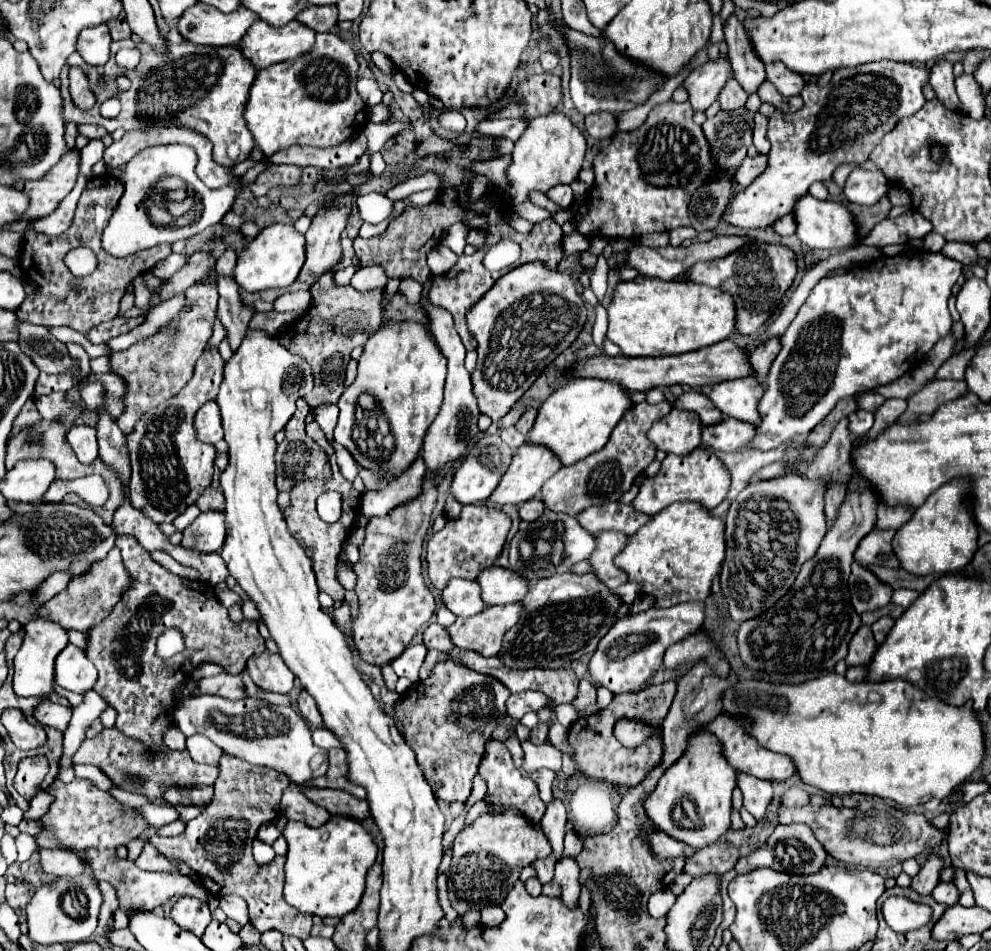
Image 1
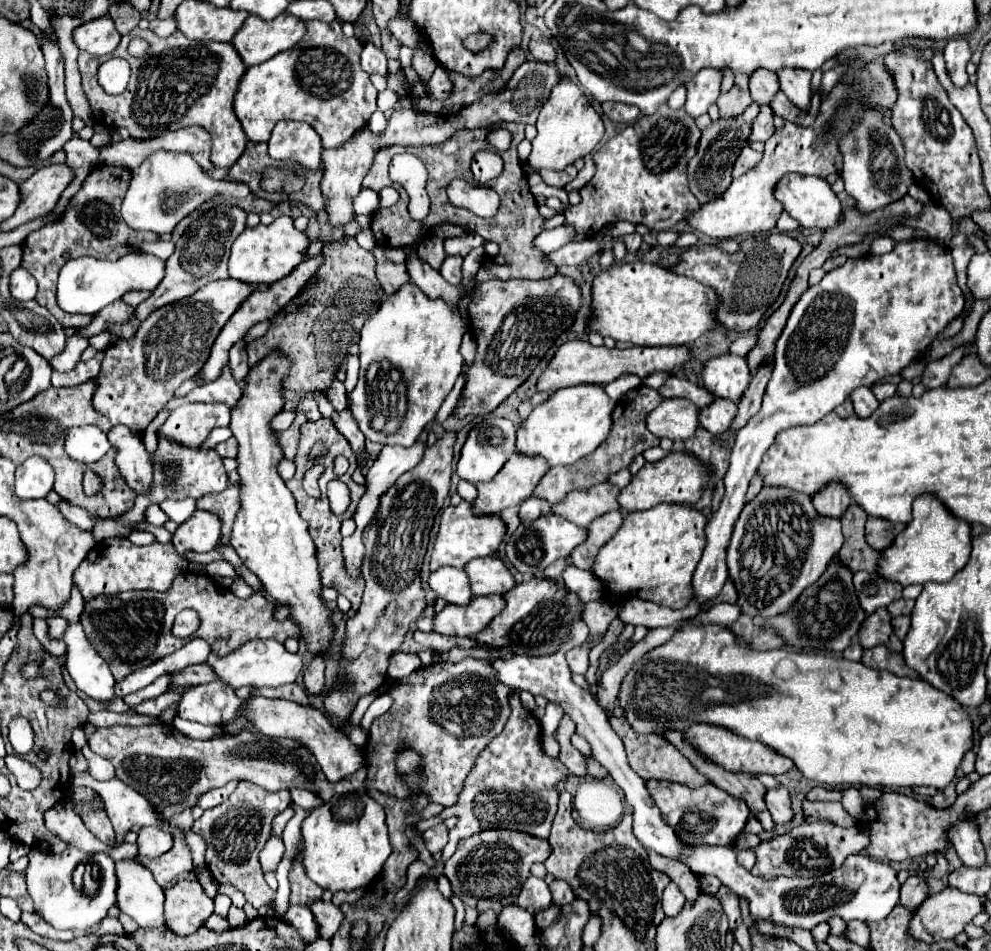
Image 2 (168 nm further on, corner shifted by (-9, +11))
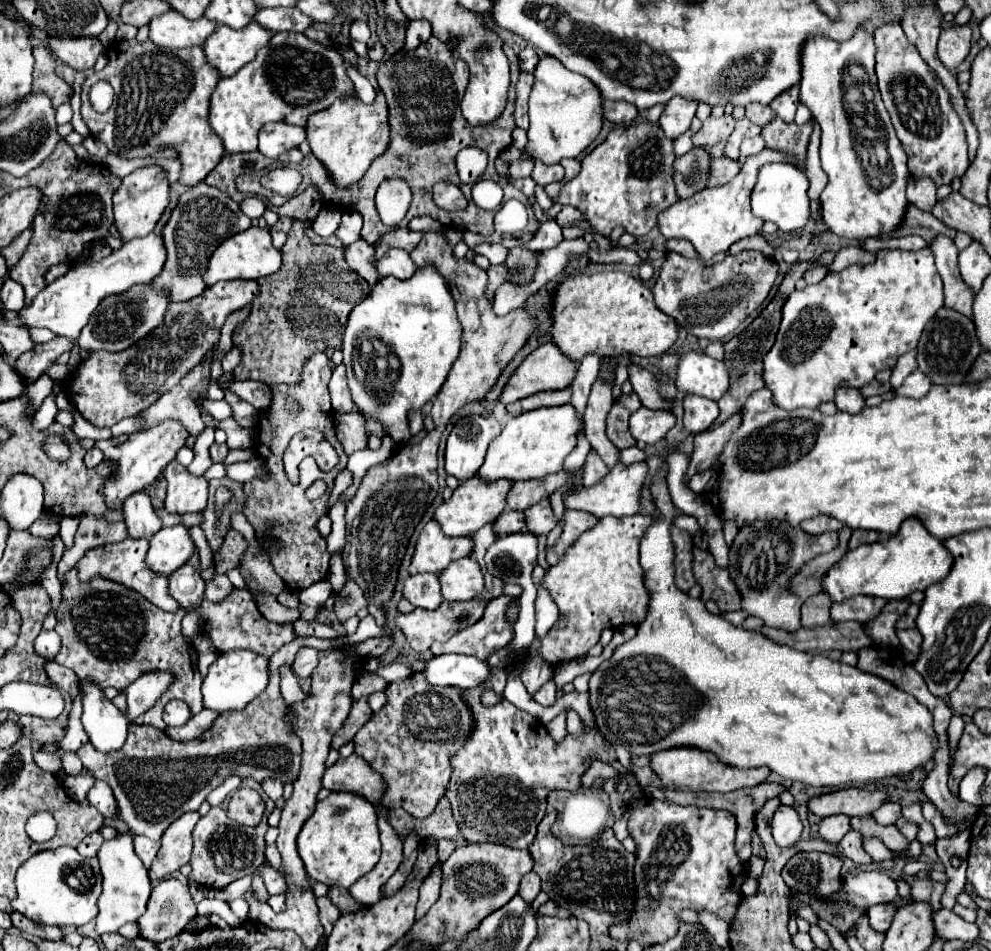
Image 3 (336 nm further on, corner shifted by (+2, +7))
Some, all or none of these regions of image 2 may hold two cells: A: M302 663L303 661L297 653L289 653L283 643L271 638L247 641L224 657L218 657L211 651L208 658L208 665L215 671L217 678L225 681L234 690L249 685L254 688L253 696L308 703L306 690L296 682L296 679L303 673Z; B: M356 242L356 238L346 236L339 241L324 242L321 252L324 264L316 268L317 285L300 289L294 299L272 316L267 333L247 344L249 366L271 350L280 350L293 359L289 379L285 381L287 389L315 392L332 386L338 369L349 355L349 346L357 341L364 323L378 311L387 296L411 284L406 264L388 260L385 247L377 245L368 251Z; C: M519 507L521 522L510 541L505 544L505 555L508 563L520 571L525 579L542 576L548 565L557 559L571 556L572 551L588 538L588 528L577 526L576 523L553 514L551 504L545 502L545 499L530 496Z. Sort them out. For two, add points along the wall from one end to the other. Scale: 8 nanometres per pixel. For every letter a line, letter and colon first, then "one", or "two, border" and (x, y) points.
A: two, border (295, 682), (276, 687), (256, 687), (254, 689)
B: two, border (372, 250), (371, 253), (375, 259), (375, 275), (386, 296)
C: two, border (550, 512), (542, 514), (531, 521), (521, 522)

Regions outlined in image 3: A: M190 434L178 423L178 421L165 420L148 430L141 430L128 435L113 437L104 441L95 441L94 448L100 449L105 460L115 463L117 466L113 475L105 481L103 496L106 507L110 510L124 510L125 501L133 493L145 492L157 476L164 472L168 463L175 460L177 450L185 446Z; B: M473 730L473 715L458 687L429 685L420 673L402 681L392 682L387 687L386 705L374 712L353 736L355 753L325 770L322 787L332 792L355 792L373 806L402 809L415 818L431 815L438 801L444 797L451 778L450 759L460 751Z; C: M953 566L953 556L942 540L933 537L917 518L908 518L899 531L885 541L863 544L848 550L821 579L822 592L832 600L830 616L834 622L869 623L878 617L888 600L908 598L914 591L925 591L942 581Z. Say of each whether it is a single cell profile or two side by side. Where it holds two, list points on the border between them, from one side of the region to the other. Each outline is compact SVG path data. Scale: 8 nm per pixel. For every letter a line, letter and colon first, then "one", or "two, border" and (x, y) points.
A: one
B: two, border (353, 754), (361, 756), (384, 779), (385, 791), (381, 797), (382, 805)
C: two, border (887, 600), (878, 596), (861, 594), (832, 604)

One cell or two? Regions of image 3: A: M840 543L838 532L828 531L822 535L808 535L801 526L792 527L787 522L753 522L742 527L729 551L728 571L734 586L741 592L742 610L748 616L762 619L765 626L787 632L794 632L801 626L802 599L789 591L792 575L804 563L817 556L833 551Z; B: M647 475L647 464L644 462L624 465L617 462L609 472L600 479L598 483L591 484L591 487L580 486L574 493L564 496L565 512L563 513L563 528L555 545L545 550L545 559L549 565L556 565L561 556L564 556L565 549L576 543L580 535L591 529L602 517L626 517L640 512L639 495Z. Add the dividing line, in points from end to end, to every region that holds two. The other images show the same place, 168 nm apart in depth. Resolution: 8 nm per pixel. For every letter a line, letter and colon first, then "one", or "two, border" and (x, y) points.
A: one
B: two, border (566, 509), (585, 510), (597, 518)

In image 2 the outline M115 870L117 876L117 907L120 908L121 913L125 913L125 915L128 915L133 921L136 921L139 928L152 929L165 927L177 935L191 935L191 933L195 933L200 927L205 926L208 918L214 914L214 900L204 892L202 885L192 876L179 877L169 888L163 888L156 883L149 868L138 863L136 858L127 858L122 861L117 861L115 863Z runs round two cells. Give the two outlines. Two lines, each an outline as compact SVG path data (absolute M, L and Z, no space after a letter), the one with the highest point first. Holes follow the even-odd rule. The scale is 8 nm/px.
M127 858L115 863L117 876L116 904L121 913L138 923L139 928L165 927L165 888L160 887L149 868L138 863L136 858Z
M192 876L179 877L165 888L165 928L177 935L191 935L214 914L214 900Z

